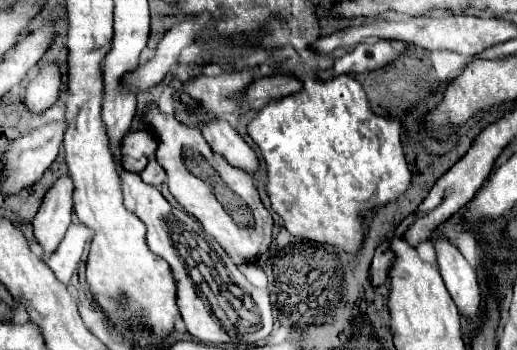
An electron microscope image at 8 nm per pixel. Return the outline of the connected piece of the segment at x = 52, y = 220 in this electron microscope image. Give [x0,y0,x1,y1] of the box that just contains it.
[33,177,73,257]

